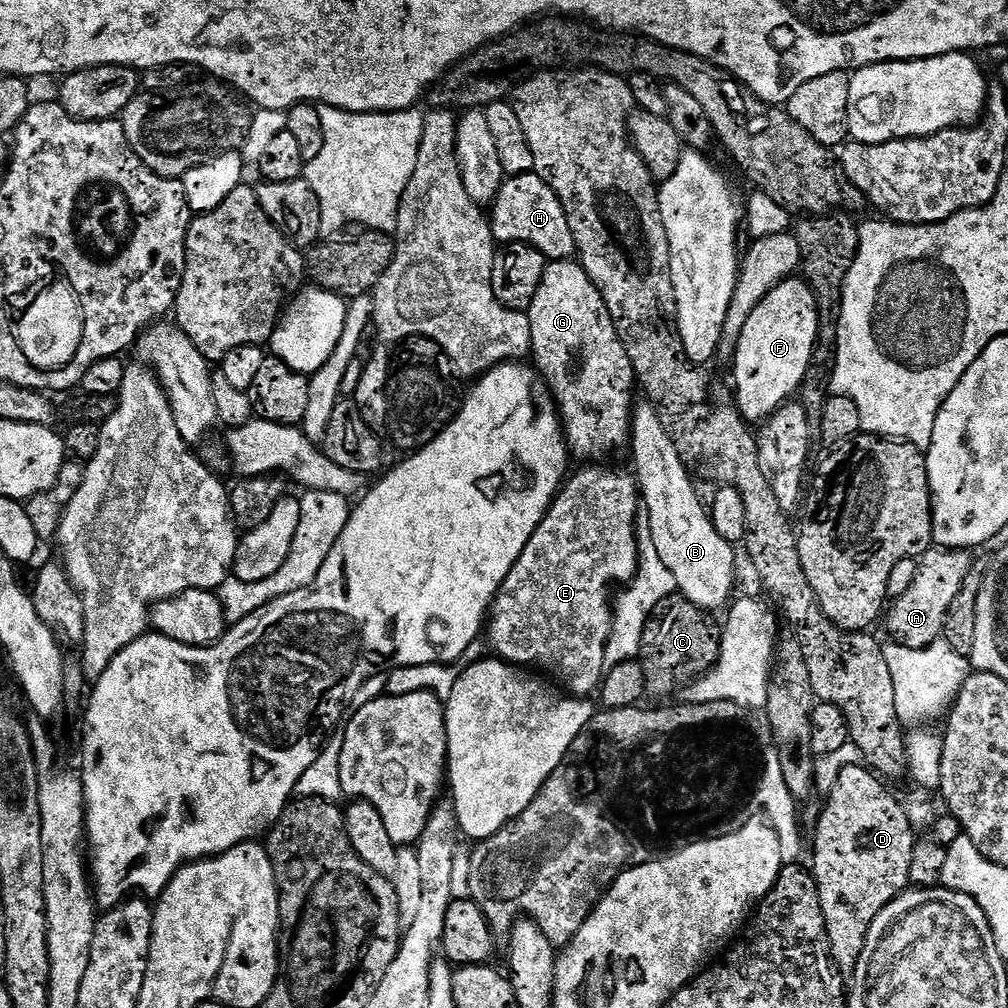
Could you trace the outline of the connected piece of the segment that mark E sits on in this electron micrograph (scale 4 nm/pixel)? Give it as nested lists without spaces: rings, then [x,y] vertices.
[[[584,466],[580,473],[575,476],[575,474],[569,475],[567,477],[566,483],[561,487],[560,491],[557,492],[556,496],[552,499],[552,505],[548,508],[548,513],[542,518],[542,522],[538,526],[538,530],[534,530],[534,534],[530,538],[530,542],[526,542],[526,550],[522,550],[522,554],[518,558],[518,562],[514,562],[514,566],[510,570],[510,574],[505,578],[503,586],[501,586],[499,592],[496,593],[495,600],[492,601],[490,605],[490,619],[486,624],[486,636],[488,632],[488,640],[487,643],[490,645],[492,643],[492,648],[497,657],[502,660],[508,661],[509,664],[514,664],[517,666],[532,666],[528,664],[537,664],[538,667],[541,668],[539,671],[541,673],[549,672],[550,675],[553,676],[551,679],[555,681],[557,685],[564,684],[563,691],[565,693],[571,694],[577,698],[588,698],[593,695],[599,689],[603,678],[604,673],[606,671],[604,667],[604,659],[606,658],[606,646],[608,645],[608,639],[610,638],[610,634],[612,633],[612,604],[610,603],[610,596],[608,600],[608,591],[611,590],[612,584],[620,584],[623,585],[625,582],[631,581],[633,577],[635,577],[641,563],[640,563],[640,543],[636,541],[636,521],[638,519],[638,513],[636,513],[636,507],[639,509],[642,504],[642,496],[638,491],[638,480],[635,475],[631,471],[623,472],[620,468],[600,468],[604,466]]]

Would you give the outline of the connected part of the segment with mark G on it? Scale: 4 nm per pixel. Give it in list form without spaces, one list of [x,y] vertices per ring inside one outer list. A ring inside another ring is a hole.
[[[575,259],[554,260],[549,263],[544,272],[542,282],[538,286],[538,294],[534,294],[534,302],[528,307],[527,316],[530,322],[530,334],[532,335],[532,346],[530,349],[531,359],[534,361],[534,367],[541,376],[544,377],[544,383],[548,385],[548,391],[552,393],[552,399],[556,401],[558,415],[564,425],[564,438],[568,441],[568,450],[573,457],[576,456],[580,462],[600,462],[603,456],[608,456],[611,452],[616,452],[619,448],[627,449],[632,438],[632,409],[634,399],[632,400],[632,391],[637,391],[638,381],[636,372],[632,369],[630,358],[626,354],[623,342],[618,338],[616,327],[612,321],[612,312],[606,308],[606,302],[603,301],[602,294],[594,286],[594,282],[586,274],[586,270]]]

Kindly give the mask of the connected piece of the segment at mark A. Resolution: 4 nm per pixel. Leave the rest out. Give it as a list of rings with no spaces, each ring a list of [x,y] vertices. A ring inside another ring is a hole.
[[[933,546],[919,557],[918,574],[910,585],[910,590],[891,601],[882,620],[892,635],[889,637],[895,643],[911,648],[925,648],[943,637],[950,602],[954,602],[958,590],[962,590],[962,582],[966,582],[966,574],[970,574],[974,563],[972,556],[973,553],[968,550]]]

